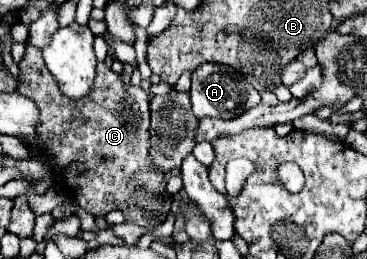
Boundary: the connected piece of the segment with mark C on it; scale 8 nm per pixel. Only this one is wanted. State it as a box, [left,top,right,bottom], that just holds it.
[18,46,172,222]

